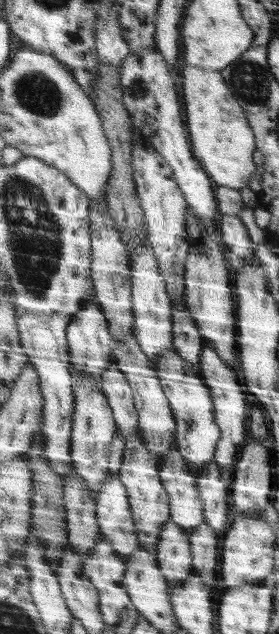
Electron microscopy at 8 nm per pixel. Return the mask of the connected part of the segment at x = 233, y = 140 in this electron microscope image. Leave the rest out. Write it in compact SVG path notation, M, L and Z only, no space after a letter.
M186 65L182 66L181 71L185 110L196 156L204 163L204 168L212 173L218 187L240 191L250 189L250 182L262 177L260 160L256 160L256 152L261 150L257 147L256 130L232 97L223 72Z

